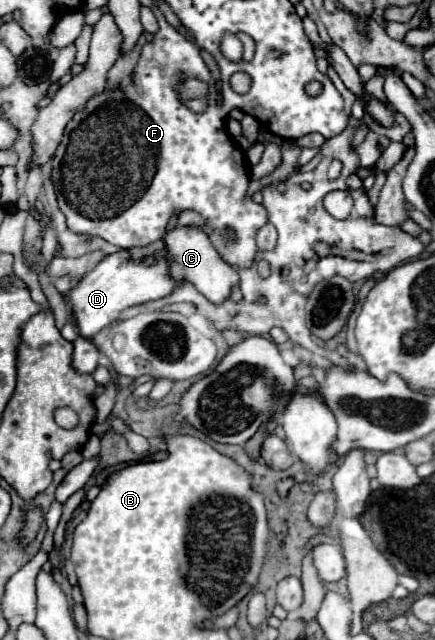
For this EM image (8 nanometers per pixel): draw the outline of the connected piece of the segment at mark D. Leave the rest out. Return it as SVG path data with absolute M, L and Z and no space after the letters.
M119 250L117 254L105 256L93 272L85 274L79 280L79 284L65 294L65 302L71 306L71 310L77 318L79 334L83 338L93 338L97 332L101 332L105 326L109 326L113 320L117 320L125 308L139 306L149 300L159 300L159 298L171 294L173 288L179 286L181 282L173 280L169 276L167 268L169 268L167 258L159 260L153 266L143 266L143 262L135 264L135 262L131 262L127 250Z

